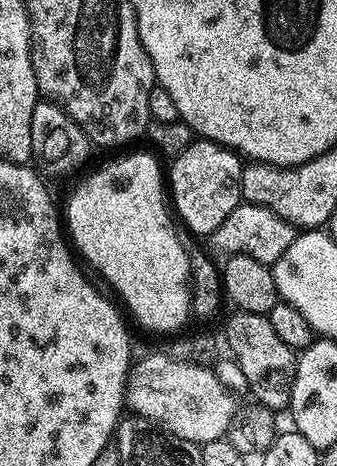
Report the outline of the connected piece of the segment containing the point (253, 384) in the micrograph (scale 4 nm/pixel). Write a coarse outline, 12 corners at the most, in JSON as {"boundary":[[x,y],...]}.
{"boundary":[[234,310],[226,346],[259,407],[290,404],[296,352],[269,317]]}

